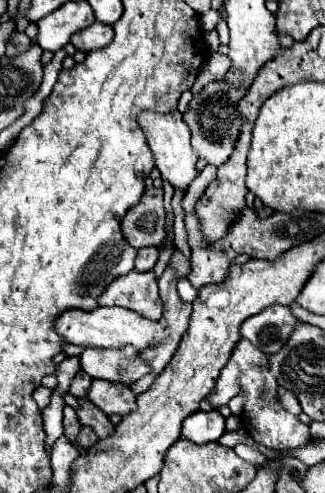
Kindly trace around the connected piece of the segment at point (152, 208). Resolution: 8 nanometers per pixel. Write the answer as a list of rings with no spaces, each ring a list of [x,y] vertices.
[[[148,188],[142,202],[128,210],[122,218],[122,232],[126,242],[136,250],[144,246],[158,246],[166,238],[166,212],[162,206],[162,190]]]

